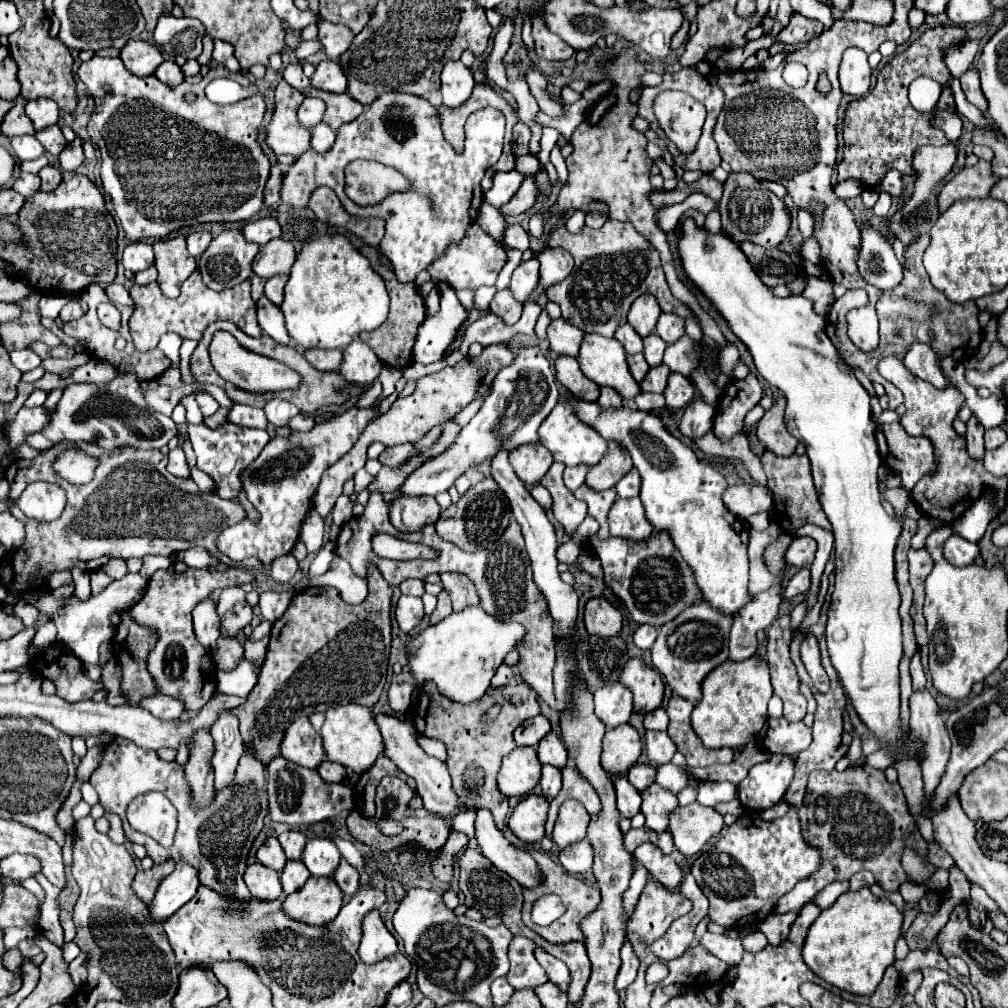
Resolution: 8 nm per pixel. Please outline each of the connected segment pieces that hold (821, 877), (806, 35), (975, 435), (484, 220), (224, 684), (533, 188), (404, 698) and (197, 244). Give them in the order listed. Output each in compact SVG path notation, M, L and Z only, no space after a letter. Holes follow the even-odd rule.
M850 766L844 772L814 772L814 776L810 776L806 804L798 810L798 816L802 820L802 834L816 848L822 848L824 862L822 868L810 876L810 880L798 882L786 896L778 900L778 914L800 910L802 904L812 900L826 884L834 880L850 880L850 876L862 870L872 872L884 892L898 892L900 884L910 882L900 864L904 848L912 848L924 862L928 862L928 842L920 836L916 818L908 814L900 784L888 782L884 770L870 766ZM818 796L830 798L826 808L828 820L824 824L812 820L812 804L816 804Z
M798 12L792 14L790 24L776 36L784 44L798 44L798 42L810 42L814 36L822 34L824 26L818 20L806 18Z
M976 418L968 420L966 444L968 444L968 454L972 458L976 458L976 460L984 458L984 428L978 424Z
M482 204L480 206L480 210L478 210L478 218L476 218L476 224L484 230L484 232L490 232L490 236L494 236L496 238L496 242L500 242L504 248L508 248L506 246L506 242L504 242L504 232L506 232L506 218L494 208L494 206L490 206L490 204Z
M242 660L234 670L230 672L216 672L218 680L218 692L222 694L236 694L236 696L248 696L258 682L258 672L252 662Z
M528 176L518 188L518 192L512 196L512 200L500 208L500 212L504 216L516 216L516 214L528 212L538 202L538 198L540 198L540 186L532 176Z
M392 682L388 688L388 702L390 708L396 714L404 714L410 708L410 698L414 692L414 684L400 684L400 682Z
M200 230L200 232L192 232L186 240L188 240L188 250L190 250L190 254L196 258L196 256L200 256L200 254L206 252L206 248L208 248L210 242L212 242L212 236L210 236L210 232Z

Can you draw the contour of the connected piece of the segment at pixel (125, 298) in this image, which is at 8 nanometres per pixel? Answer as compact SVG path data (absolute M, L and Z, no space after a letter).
M110 284L108 288L106 288L106 294L108 294L108 298L114 302L114 304L124 304L124 306L130 306L130 308L134 308L134 300L130 298L130 294L128 294L128 290L122 286L122 284Z

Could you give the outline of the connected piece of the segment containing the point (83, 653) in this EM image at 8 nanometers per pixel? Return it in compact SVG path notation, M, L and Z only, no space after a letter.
M126 574L122 580L110 582L100 594L90 596L88 600L80 600L74 594L68 598L54 598L52 590L36 590L36 592L26 592L22 598L24 602L36 606L50 622L54 622L58 634L56 634L56 642L66 646L76 658L80 658L84 664L96 664L98 666L98 648L106 638L114 638L114 630L116 626L112 624L110 616L112 614L122 614L128 608L132 608L134 604L138 604L138 600L142 598L142 592L146 590L148 580L142 578L140 574Z

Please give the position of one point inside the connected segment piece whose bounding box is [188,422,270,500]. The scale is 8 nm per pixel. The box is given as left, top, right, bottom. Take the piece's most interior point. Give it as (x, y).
(222, 452)

